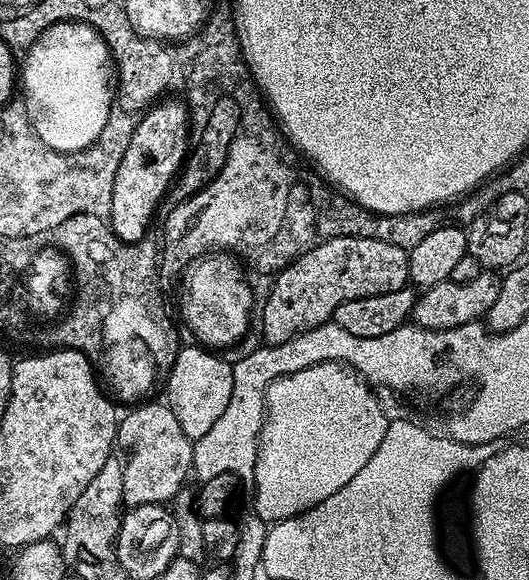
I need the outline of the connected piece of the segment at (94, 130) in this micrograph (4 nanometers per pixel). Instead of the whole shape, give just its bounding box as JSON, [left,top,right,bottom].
[22,21,115,153]

